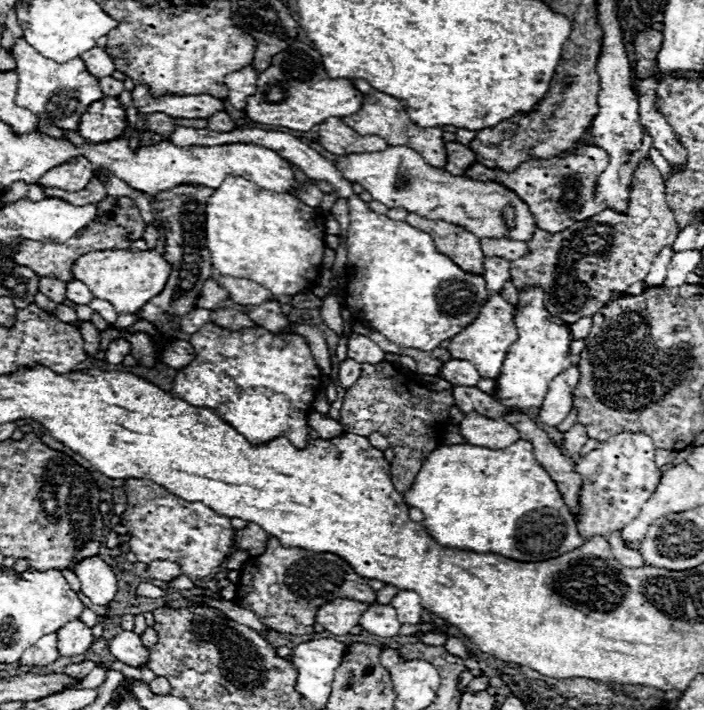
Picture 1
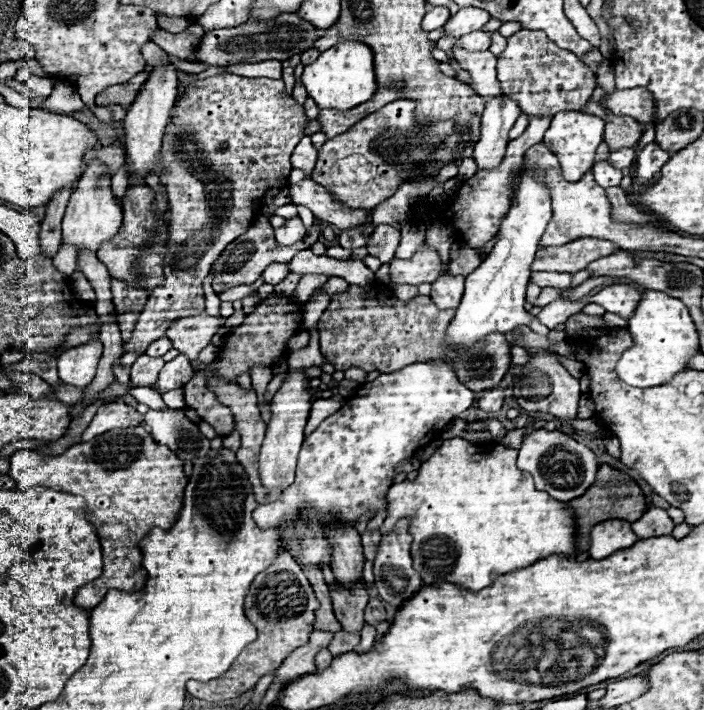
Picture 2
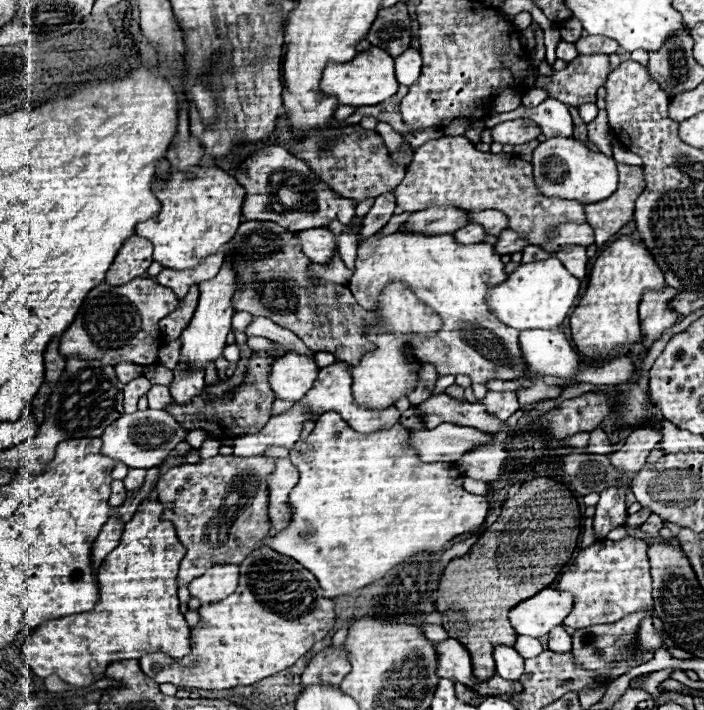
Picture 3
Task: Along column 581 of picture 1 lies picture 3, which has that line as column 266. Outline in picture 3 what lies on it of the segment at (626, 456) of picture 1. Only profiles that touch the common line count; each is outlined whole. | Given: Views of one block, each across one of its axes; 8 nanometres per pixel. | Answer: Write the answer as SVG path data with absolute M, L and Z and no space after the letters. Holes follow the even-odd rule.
M214 456L208 460L200 460L196 464L182 464L170 468L156 484L158 502L164 504L162 520L170 520L176 528L176 534L186 548L186 556L180 562L178 570L178 586L190 584L194 578L206 574L208 568L216 564L240 564L250 552L258 548L258 540L262 540L270 532L270 518L266 512L266 476L274 470L274 458L268 456Z

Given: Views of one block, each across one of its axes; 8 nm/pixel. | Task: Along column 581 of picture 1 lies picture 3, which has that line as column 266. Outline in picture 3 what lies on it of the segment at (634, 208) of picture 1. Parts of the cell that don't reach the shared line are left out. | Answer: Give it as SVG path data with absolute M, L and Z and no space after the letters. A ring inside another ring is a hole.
M246 220L228 242L226 254L230 254L230 266L236 272L236 292L232 296L236 312L270 318L278 326L298 334L310 350L330 352L340 362L358 364L364 354L374 350L374 344L364 336L366 328L376 324L374 312L360 308L346 286L312 286L306 280L310 258L298 248L296 232L268 220Z

